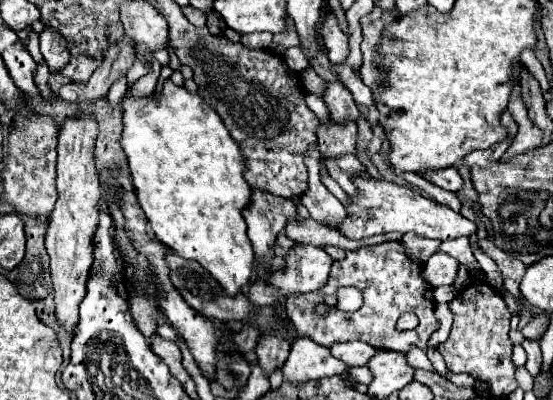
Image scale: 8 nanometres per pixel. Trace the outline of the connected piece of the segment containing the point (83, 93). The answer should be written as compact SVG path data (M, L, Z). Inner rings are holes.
M125 37L123 43L117 43L103 53L103 65L93 73L87 83L67 83L59 89L59 99L69 103L97 103L107 97L111 85L119 81L133 65L133 45Z

